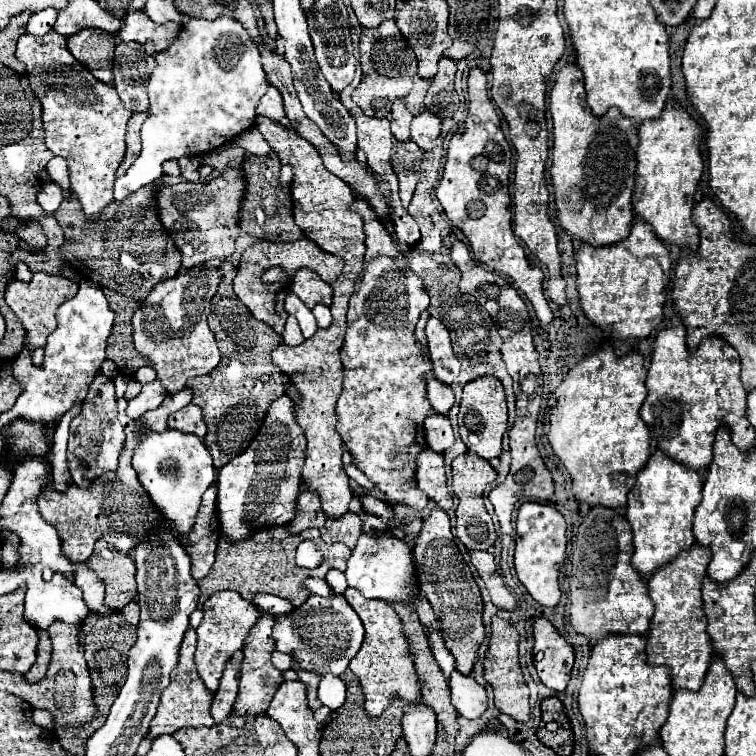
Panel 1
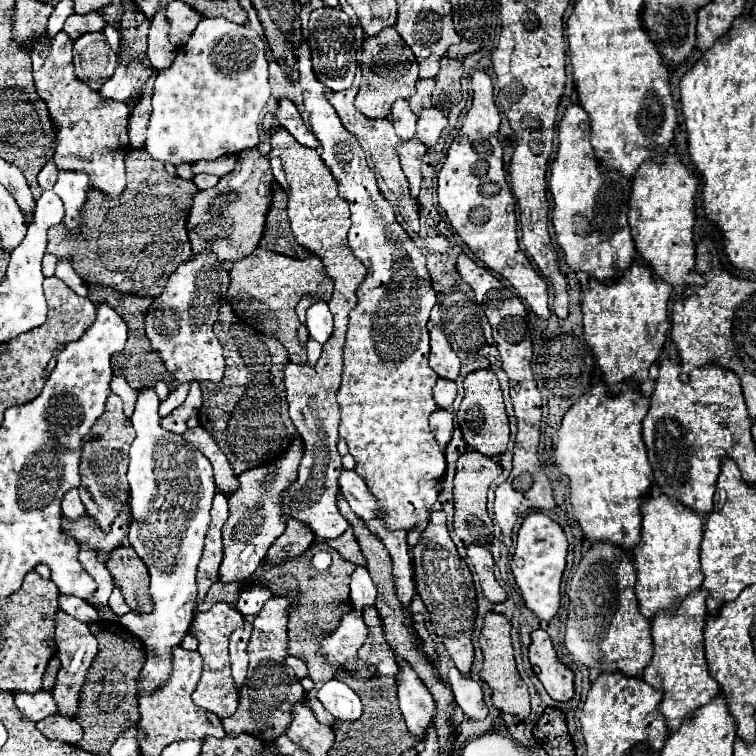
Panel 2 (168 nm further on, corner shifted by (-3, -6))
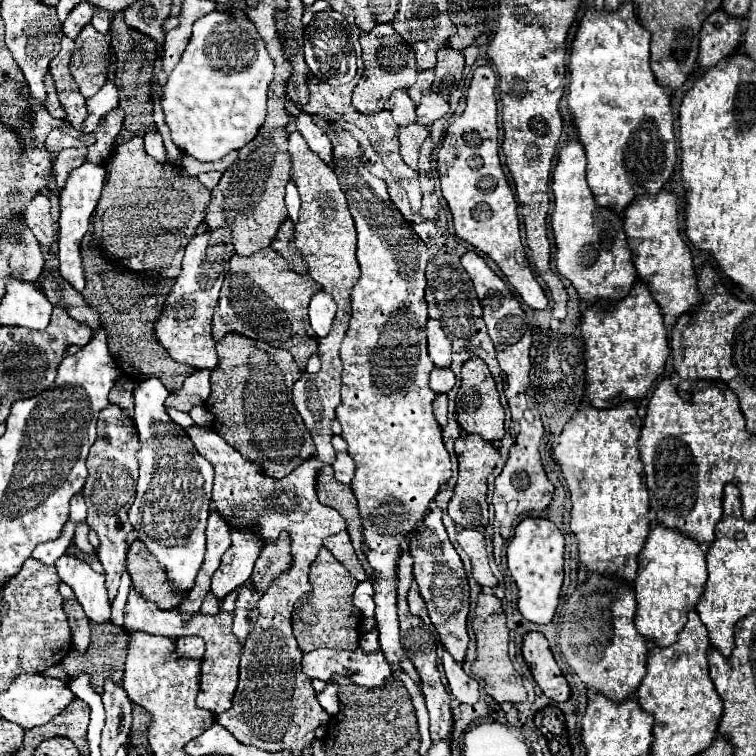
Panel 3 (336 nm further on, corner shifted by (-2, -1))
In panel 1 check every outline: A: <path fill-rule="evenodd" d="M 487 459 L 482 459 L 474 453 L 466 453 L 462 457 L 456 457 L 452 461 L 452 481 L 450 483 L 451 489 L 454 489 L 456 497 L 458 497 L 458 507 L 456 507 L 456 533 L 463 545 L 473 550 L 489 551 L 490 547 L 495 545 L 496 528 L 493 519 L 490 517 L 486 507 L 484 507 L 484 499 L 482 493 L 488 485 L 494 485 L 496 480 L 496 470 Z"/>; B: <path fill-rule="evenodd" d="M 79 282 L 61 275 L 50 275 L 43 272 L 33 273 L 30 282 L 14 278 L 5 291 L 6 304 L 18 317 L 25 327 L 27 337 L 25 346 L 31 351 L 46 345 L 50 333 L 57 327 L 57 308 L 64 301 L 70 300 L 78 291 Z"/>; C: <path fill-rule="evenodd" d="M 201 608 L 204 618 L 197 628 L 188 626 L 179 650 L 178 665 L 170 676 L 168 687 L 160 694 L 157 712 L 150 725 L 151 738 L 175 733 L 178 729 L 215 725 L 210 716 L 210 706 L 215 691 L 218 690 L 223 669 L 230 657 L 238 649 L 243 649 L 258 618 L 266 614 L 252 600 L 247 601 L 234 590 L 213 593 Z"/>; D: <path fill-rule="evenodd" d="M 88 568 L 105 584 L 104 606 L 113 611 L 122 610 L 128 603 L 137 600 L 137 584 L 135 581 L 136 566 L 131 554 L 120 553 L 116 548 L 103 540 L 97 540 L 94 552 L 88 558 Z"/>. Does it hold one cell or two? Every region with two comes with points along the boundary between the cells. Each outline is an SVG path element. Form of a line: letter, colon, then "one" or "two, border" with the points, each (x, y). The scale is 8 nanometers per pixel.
A: one
B: one
C: two, border (196, 628), (194, 661), (197, 674), (201, 681), (214, 692)
D: one

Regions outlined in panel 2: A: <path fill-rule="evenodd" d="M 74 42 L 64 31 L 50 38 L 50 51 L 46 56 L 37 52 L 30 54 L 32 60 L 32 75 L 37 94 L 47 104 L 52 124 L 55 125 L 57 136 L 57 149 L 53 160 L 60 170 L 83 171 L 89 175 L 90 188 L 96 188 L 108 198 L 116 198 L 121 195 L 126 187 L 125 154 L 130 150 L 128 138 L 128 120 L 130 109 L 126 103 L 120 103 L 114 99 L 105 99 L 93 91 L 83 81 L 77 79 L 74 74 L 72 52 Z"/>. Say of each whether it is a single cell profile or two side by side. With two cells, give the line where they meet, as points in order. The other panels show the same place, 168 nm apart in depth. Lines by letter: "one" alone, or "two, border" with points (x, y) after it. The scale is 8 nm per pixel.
A: one

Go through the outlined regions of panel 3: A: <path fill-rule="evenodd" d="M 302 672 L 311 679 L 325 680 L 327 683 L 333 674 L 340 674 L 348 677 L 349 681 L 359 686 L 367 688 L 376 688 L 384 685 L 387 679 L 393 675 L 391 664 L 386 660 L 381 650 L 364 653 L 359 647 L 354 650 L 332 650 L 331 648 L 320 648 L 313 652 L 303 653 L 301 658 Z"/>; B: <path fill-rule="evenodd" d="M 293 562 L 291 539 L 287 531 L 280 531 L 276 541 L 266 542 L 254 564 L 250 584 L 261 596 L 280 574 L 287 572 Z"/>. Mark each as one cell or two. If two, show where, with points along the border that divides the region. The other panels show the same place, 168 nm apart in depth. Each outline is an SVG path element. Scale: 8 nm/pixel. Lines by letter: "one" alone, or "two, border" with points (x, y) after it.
A: one
B: one

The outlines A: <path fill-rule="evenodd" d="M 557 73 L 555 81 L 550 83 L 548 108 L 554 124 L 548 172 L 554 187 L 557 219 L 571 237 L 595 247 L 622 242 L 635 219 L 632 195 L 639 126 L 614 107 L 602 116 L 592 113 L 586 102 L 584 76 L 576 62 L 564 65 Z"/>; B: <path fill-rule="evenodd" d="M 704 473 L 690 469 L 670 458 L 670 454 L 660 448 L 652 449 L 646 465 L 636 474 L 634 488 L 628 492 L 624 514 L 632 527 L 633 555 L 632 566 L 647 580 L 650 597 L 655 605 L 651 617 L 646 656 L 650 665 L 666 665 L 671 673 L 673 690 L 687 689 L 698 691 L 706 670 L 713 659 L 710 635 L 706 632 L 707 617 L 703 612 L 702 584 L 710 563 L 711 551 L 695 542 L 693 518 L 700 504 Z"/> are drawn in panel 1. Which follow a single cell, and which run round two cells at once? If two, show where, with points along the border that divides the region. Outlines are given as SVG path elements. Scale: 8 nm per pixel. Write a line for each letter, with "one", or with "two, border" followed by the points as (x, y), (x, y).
A: one
B: two, border (694, 542), (667, 562), (658, 566), (646, 579)

